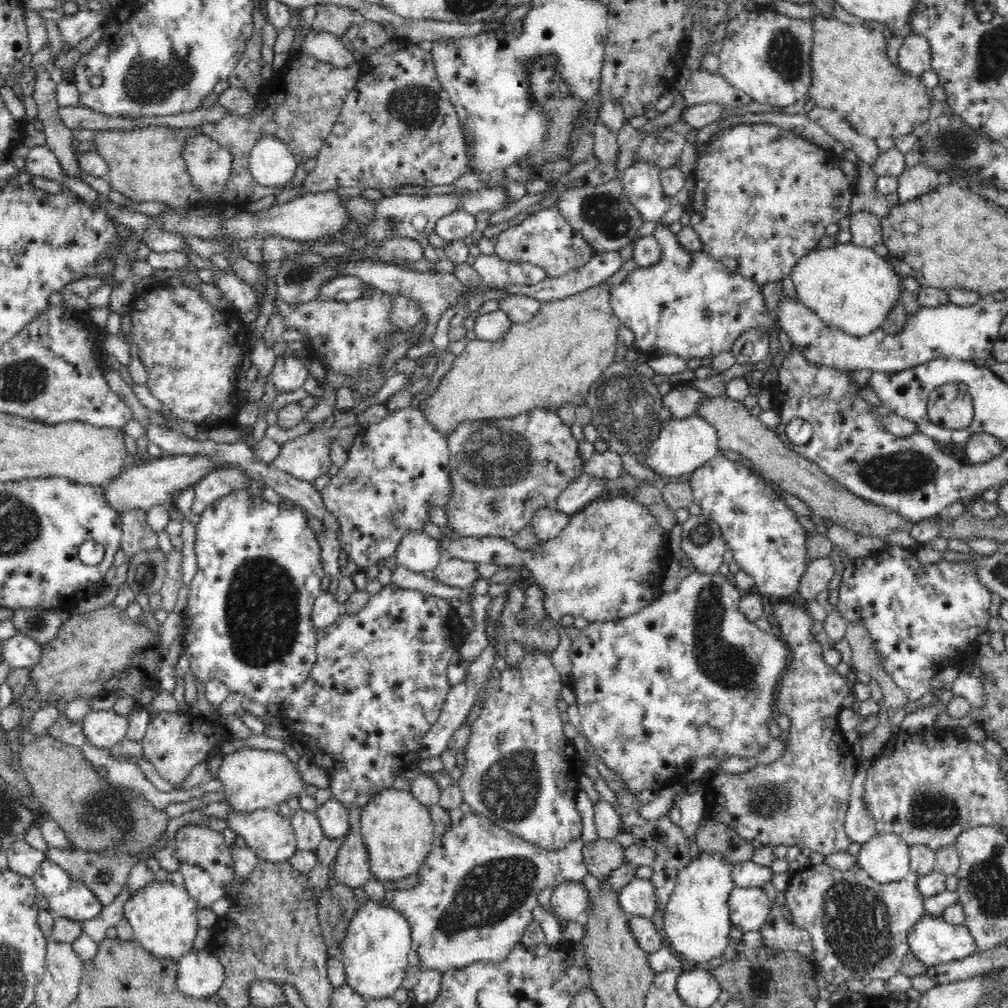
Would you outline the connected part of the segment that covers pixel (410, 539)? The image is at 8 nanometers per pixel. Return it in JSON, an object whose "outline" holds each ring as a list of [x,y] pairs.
{"outline":[[[408,532],[396,552],[397,565],[416,574],[434,570],[441,559],[440,541],[426,532]]]}

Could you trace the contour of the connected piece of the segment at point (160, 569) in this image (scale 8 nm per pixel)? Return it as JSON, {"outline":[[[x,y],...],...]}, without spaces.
{"outline":[[[160,547],[138,550],[129,558],[127,583],[135,594],[160,592],[166,576],[167,554]]]}

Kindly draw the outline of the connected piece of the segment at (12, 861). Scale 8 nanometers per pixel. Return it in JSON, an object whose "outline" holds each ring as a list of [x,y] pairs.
{"outline":[[[24,839],[6,845],[4,851],[9,868],[18,874],[28,876],[28,878],[33,878],[45,857],[43,851],[34,848]]]}

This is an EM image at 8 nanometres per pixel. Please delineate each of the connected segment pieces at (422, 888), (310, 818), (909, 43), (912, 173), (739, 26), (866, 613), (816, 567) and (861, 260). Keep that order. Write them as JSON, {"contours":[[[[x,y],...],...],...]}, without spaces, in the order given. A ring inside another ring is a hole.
{"contours":[[[[476,812],[463,814],[460,822],[455,825],[450,825],[449,830],[442,834],[434,834],[432,840],[431,849],[428,854],[421,860],[419,867],[417,868],[416,876],[418,876],[418,882],[411,888],[390,888],[385,890],[384,902],[391,907],[396,907],[396,910],[400,911],[411,926],[411,948],[418,952],[419,966],[421,970],[424,969],[436,969],[441,973],[446,972],[448,969],[458,969],[466,965],[471,965],[476,962],[485,962],[486,964],[502,964],[504,960],[510,956],[515,944],[521,940],[526,925],[534,919],[533,910],[539,905],[538,894],[546,888],[555,887],[559,882],[565,880],[570,881],[582,881],[584,875],[589,871],[585,865],[583,848],[585,841],[582,837],[574,838],[572,842],[568,842],[566,846],[562,848],[552,850],[545,849],[537,844],[530,843],[524,838],[515,836],[508,833],[508,830],[502,828],[496,828],[487,818],[484,818],[481,814]]],[[[298,809],[289,819],[295,833],[297,850],[316,852],[320,842],[325,840],[325,835],[315,812]]],[[[908,35],[898,51],[898,62],[906,74],[920,77],[931,68],[931,50],[921,36]]],[[[925,163],[908,165],[898,177],[896,193],[900,202],[908,202],[919,194],[927,193],[938,186],[939,172]]],[[[759,7],[755,12],[739,12],[734,20],[726,26],[725,37],[720,42],[719,74],[725,76],[738,91],[748,94],[752,102],[769,105],[770,107],[785,107],[796,104],[807,96],[812,75],[810,75],[809,58],[811,49],[812,29],[810,18],[796,20],[781,14],[774,14]]],[[[886,544],[876,554],[855,558],[845,565],[835,610],[846,624],[862,624],[866,628],[882,667],[908,701],[918,700],[929,692],[938,669],[973,661],[981,646],[979,638],[988,629],[992,600],[990,591],[978,583],[970,564],[941,559],[936,564],[924,566],[910,548]]],[[[831,558],[810,559],[806,564],[806,570],[800,578],[798,595],[810,602],[822,599],[830,581],[834,575],[834,566]]],[[[836,243],[819,250],[812,250],[803,256],[791,272],[797,297],[822,322],[835,326],[848,336],[862,337],[882,329],[888,314],[900,303],[902,296],[902,279],[887,257],[877,254],[872,247],[856,246],[849,243]]]]}

